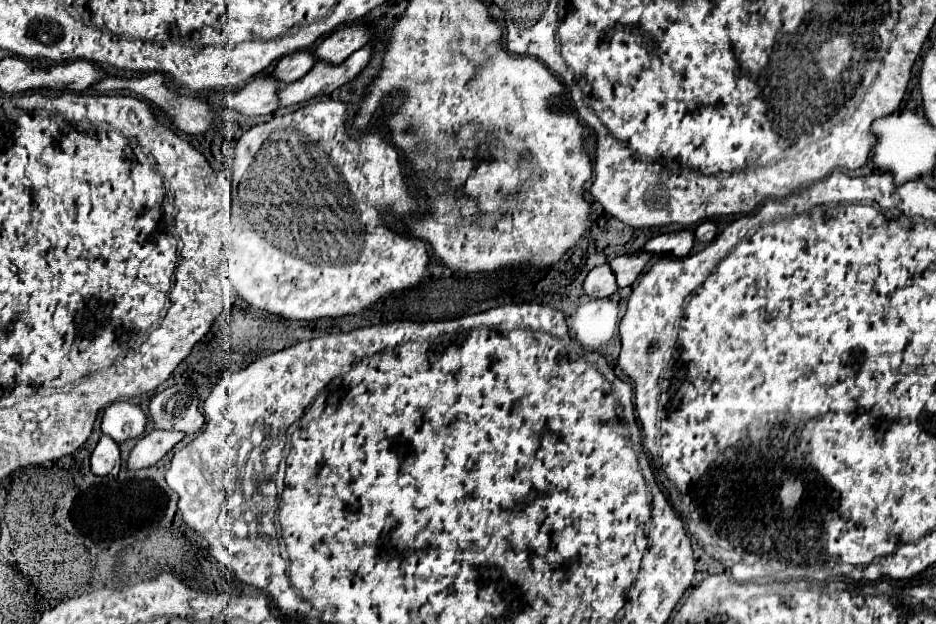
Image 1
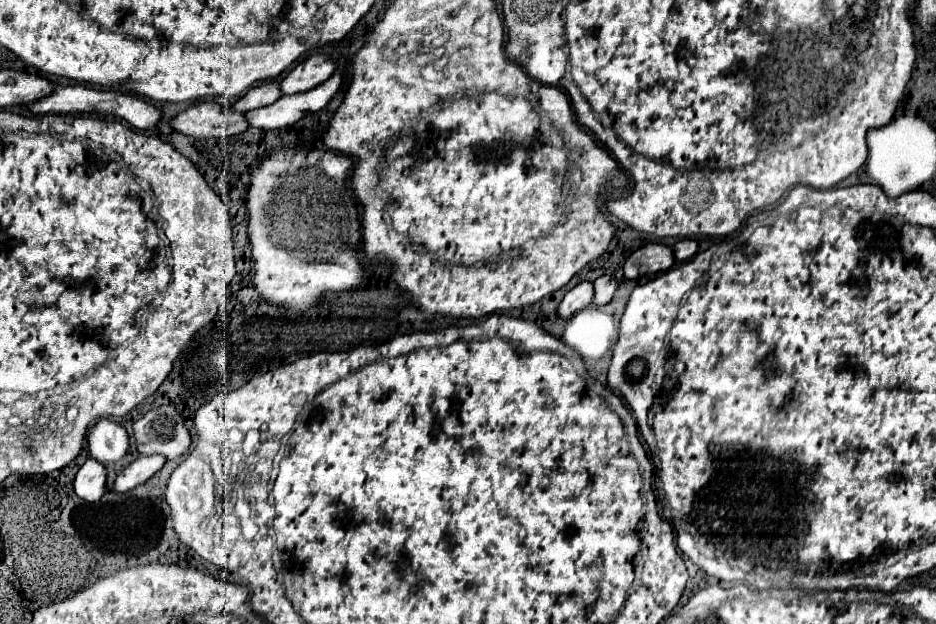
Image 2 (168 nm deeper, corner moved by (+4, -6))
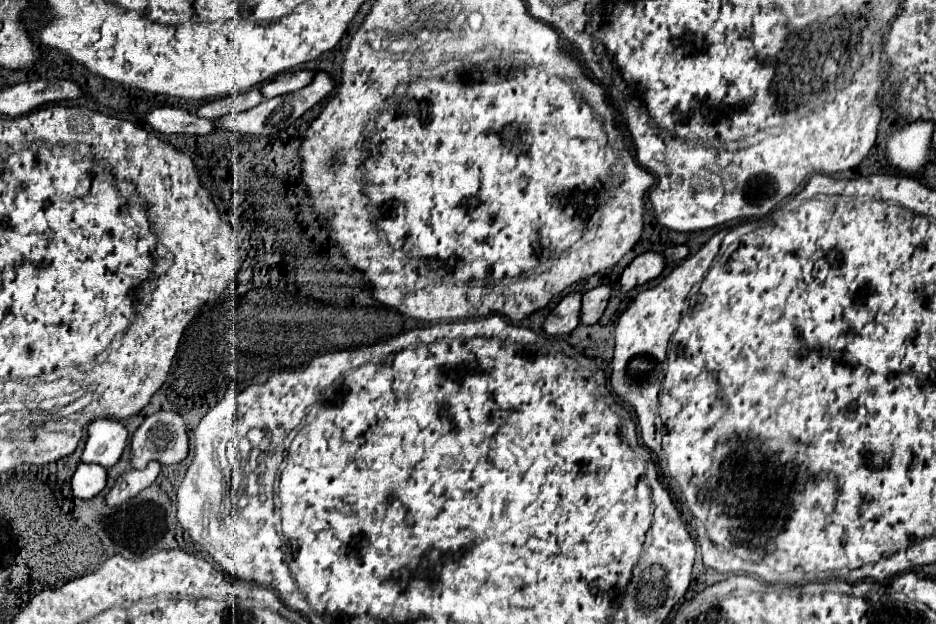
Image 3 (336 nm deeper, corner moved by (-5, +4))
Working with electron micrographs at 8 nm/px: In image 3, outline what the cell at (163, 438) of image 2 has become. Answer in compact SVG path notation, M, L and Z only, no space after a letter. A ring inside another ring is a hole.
M160 410L152 416L148 416L140 428L132 436L132 468L144 468L150 460L158 460L162 466L176 464L188 456L188 434L186 434L186 422L178 412Z

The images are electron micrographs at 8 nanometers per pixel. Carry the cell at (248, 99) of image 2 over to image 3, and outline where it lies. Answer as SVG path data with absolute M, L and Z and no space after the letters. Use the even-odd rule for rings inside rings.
M250 88L248 92L242 92L242 94L232 94L232 96L212 100L212 102L204 104L196 114L202 118L224 118L234 112L250 110L252 106L260 104L262 100L264 100L264 96L262 96L260 88Z

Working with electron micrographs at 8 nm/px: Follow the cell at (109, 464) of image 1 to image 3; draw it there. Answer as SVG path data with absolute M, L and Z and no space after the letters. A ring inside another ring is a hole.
M78 464L76 474L72 476L72 492L76 498L88 500L100 494L106 486L106 470L98 464Z

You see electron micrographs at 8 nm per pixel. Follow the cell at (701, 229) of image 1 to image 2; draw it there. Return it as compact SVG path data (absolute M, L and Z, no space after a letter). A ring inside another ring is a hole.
M679 240L679 242L673 246L673 256L675 256L677 262L689 260L695 252L697 252L697 242L695 242L695 240Z

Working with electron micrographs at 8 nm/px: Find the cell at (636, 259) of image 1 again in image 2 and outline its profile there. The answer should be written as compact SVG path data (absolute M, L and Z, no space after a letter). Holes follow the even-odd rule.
M605 274L605 276L599 276L599 278L593 282L593 288L595 288L593 304L605 306L605 304L613 298L613 294L615 294L615 290L617 290L617 280Z

